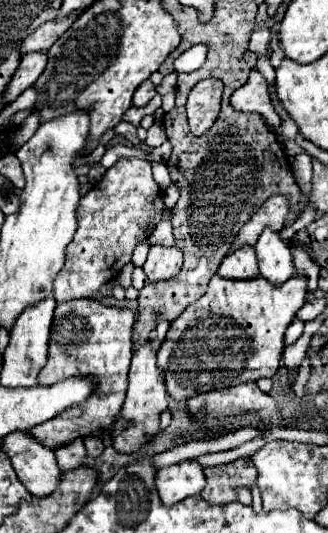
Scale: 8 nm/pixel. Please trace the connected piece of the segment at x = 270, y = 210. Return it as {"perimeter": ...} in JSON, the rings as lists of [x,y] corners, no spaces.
{"perimeter":[[[270,197],[258,209],[258,213],[254,213],[252,219],[240,229],[240,233],[234,237],[234,243],[232,243],[232,249],[228,251],[228,255],[244,245],[254,247],[264,229],[272,229],[276,233],[282,231],[286,215],[288,215],[288,197]]]}

